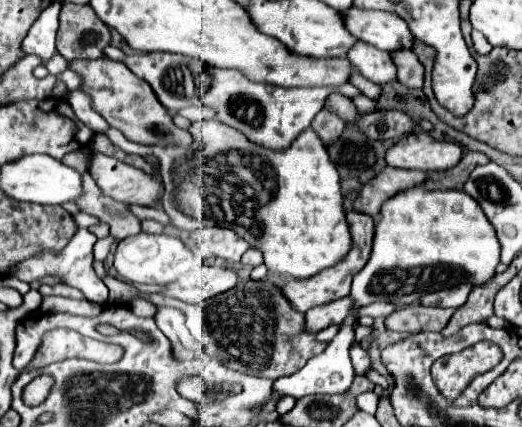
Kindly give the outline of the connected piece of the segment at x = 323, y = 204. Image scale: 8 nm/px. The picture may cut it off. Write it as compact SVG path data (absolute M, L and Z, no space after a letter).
M199 121L191 125L191 133L195 141L205 141L207 147L203 153L199 151L187 151L179 147L143 147L139 143L131 143L125 139L125 135L109 127L103 135L119 149L135 155L153 155L159 159L161 165L161 179L165 185L161 205L173 219L175 227L183 227L181 217L189 215L201 221L205 227L229 227L237 235L241 235L251 247L259 249L265 257L265 265L273 273L291 275L295 279L309 279L311 275L317 275L323 269L329 269L337 265L353 247L353 237L347 225L345 207L343 207L343 195L341 195L341 179L339 171L329 159L327 149L323 147L321 139L307 127L295 143L287 151L267 151L263 147L255 147L253 143L247 143L247 139L235 131L233 127L227 127L219 121Z

